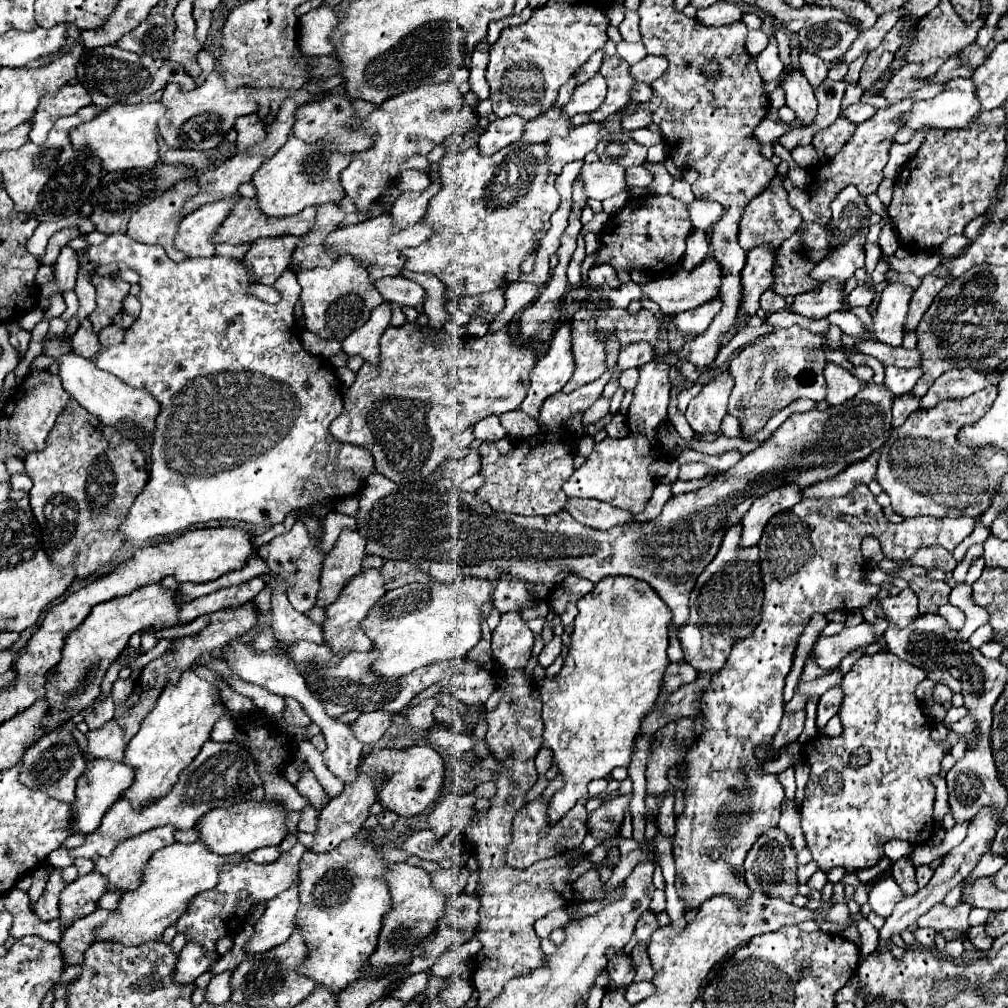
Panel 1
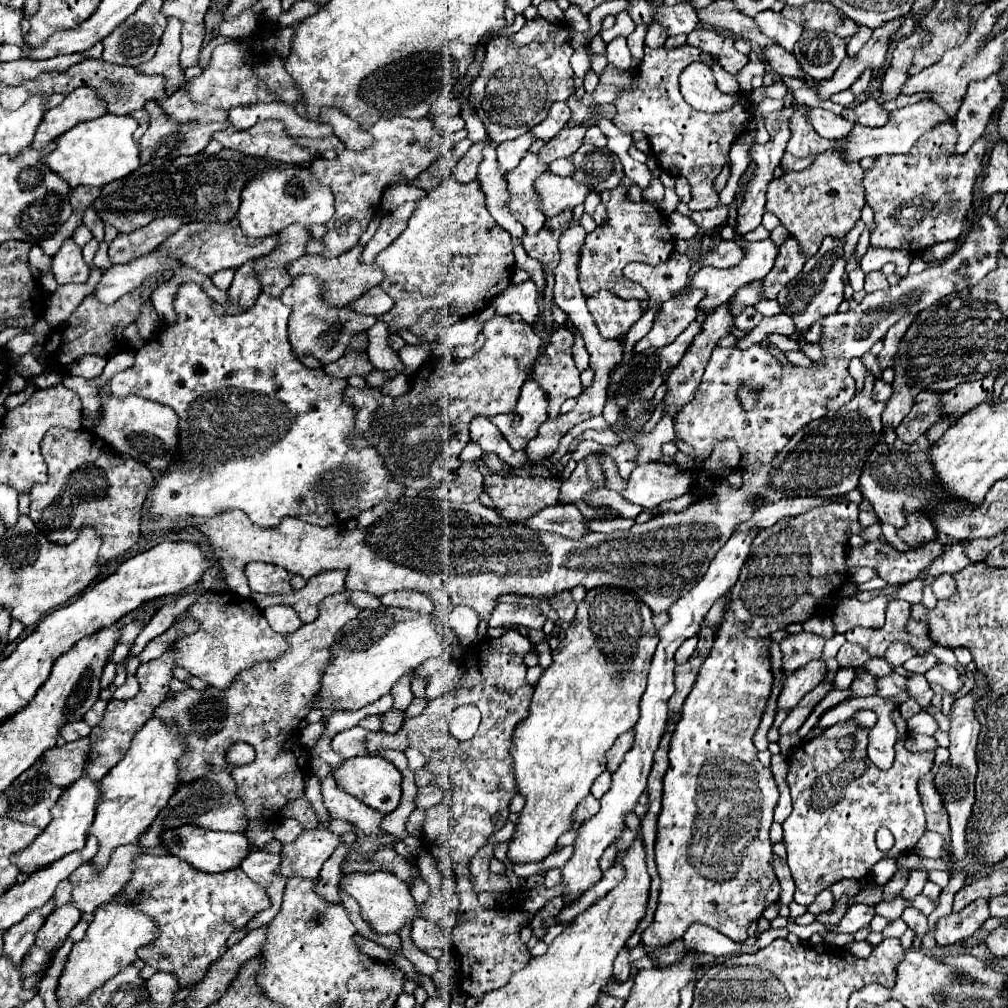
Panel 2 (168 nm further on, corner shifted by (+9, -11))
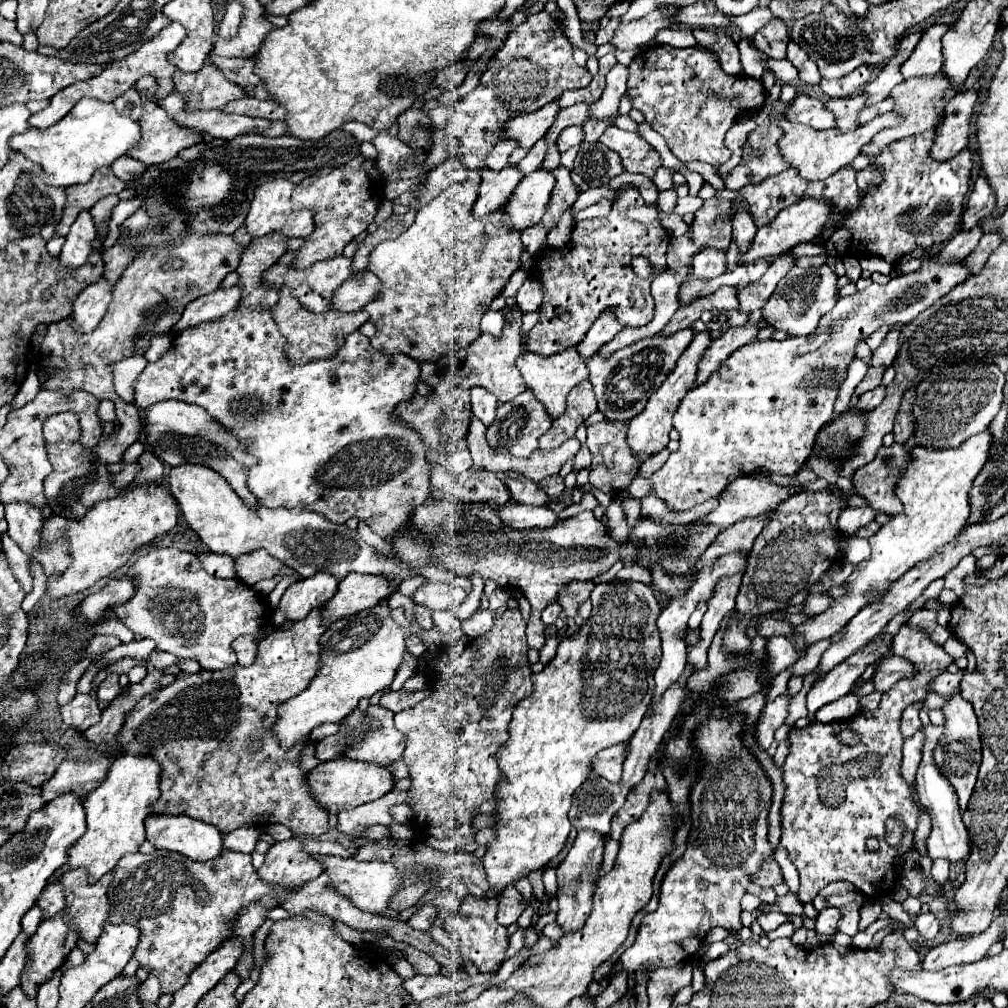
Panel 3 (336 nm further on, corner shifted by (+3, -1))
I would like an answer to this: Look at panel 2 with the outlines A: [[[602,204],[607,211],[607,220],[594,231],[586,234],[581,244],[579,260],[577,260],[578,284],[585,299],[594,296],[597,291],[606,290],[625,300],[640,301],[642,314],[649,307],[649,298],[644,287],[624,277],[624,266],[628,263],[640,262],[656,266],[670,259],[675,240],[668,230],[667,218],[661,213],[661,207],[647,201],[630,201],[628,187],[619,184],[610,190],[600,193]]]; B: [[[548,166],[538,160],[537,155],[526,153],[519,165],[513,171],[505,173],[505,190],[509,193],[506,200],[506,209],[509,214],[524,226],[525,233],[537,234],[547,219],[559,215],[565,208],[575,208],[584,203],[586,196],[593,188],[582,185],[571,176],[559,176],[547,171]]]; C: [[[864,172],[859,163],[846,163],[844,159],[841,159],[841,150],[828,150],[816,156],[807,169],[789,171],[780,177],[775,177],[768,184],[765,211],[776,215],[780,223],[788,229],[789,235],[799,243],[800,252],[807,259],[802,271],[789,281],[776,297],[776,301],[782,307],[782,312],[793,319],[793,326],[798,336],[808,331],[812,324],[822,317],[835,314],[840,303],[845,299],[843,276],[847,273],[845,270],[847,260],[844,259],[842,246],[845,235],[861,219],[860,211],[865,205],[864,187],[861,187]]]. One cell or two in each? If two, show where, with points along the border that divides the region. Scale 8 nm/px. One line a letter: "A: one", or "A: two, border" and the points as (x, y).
A: one
B: two, border (546, 170), (532, 183), (538, 209), (545, 218)
C: two, border (843, 238), (826, 237), (817, 251), (807, 259)

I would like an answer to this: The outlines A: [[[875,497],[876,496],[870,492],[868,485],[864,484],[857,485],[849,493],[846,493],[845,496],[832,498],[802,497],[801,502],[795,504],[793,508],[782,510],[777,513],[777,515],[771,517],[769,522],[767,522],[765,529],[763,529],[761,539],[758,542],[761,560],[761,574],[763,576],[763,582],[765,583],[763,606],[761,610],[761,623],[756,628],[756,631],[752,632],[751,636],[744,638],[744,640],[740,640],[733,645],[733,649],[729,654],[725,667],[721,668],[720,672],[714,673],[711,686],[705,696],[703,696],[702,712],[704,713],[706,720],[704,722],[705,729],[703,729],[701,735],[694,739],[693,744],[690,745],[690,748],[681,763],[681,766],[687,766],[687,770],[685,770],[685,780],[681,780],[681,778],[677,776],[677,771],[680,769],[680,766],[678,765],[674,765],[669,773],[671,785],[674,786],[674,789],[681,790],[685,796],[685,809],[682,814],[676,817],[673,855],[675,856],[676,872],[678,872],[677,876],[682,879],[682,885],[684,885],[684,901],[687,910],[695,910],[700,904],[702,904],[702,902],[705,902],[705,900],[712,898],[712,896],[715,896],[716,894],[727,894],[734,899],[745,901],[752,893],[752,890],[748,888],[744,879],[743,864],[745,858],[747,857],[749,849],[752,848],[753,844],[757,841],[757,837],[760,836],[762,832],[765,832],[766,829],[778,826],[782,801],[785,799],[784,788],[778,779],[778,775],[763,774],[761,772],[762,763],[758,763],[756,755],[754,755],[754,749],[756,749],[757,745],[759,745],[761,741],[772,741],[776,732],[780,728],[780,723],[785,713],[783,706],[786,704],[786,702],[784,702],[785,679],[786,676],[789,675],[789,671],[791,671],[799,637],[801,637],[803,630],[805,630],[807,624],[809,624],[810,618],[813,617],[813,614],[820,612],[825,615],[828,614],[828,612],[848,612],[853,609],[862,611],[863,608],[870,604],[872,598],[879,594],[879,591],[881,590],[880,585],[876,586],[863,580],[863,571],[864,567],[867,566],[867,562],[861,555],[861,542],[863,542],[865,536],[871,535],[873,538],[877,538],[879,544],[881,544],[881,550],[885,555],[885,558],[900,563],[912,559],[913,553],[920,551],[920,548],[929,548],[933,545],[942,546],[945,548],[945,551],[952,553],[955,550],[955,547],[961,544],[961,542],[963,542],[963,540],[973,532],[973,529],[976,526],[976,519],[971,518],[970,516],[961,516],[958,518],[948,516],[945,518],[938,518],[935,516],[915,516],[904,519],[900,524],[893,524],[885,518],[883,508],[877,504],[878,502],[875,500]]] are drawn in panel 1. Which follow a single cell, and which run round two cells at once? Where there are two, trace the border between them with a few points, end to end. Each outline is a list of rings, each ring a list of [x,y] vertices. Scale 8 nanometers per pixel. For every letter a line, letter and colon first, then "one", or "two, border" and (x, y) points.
A: one

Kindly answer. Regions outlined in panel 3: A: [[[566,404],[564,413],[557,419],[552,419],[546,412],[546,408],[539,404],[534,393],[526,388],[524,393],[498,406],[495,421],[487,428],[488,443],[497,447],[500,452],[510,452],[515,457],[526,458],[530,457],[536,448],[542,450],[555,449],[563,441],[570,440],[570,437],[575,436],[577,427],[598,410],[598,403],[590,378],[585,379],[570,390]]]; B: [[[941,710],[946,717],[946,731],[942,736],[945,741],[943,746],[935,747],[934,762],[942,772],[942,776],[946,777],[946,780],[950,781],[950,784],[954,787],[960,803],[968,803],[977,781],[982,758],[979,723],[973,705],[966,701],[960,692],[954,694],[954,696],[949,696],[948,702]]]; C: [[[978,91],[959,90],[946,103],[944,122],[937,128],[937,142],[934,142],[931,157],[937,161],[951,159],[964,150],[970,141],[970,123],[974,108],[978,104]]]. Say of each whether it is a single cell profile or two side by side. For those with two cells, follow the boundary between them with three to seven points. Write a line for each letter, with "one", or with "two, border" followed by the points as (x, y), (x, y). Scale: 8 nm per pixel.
A: two, border (552, 419), (550, 426), (538, 438), (539, 447)
B: one
C: one

